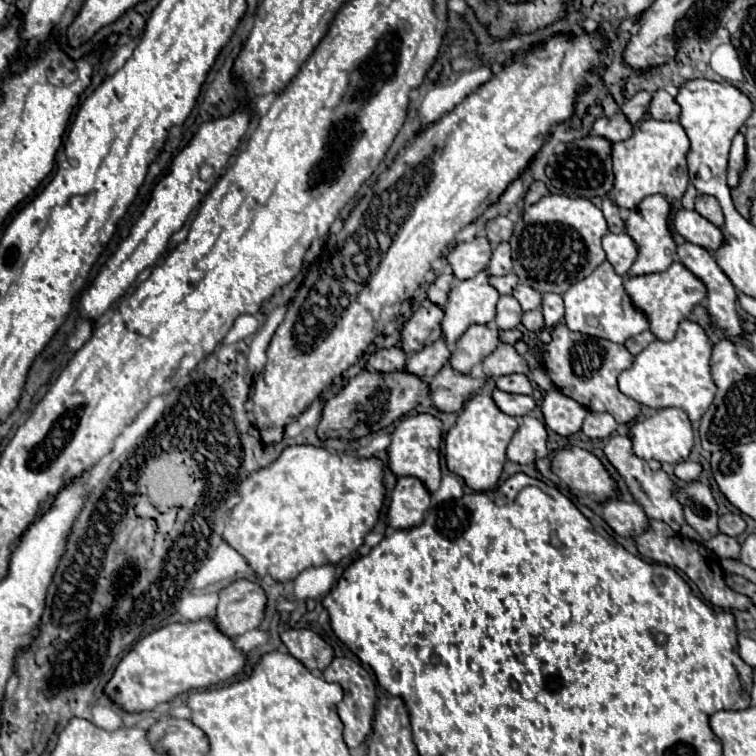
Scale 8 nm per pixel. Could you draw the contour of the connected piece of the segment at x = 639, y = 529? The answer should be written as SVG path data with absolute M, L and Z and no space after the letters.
M610 499L604 503L602 517L620 537L638 537L648 527L648 517L638 503Z

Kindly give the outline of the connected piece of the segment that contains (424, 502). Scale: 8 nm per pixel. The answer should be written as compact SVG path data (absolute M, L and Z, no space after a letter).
M400 477L392 493L388 509L388 525L394 529L408 529L420 525L430 505L430 491L416 477Z

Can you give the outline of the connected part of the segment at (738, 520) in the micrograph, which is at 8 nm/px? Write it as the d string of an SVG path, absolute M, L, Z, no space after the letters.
M726 513L726 515L720 517L718 527L720 527L722 533L726 533L726 535L730 535L730 537L738 537L738 535L746 529L746 523L744 523L744 519L742 519L740 515Z

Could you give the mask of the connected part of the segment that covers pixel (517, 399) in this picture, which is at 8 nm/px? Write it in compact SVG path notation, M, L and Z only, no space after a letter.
M496 389L492 393L492 397L494 397L498 409L504 411L506 415L512 415L512 417L524 417L538 405L536 399L530 395L514 395L514 393L506 393L500 389Z

